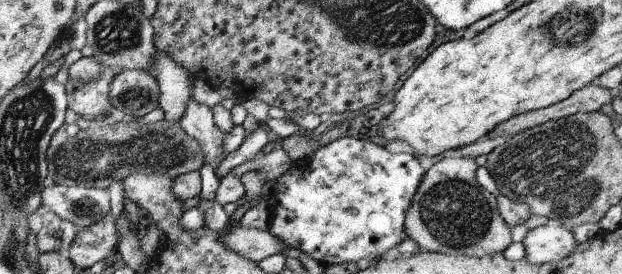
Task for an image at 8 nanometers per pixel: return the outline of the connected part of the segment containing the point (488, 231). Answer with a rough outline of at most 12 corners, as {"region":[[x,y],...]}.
{"region":[[472,158],[424,173],[403,228],[421,251],[479,257],[510,244]]}

